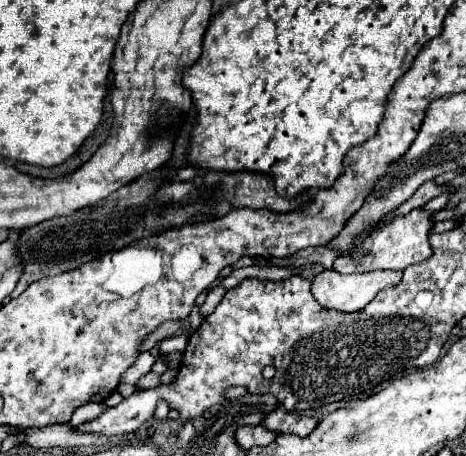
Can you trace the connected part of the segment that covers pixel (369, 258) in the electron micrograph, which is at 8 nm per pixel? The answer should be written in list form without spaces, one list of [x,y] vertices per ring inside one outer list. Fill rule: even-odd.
[[[415,208],[409,214],[395,216],[391,222],[379,224],[369,234],[369,250],[367,252],[351,252],[333,262],[333,270],[337,272],[369,272],[369,270],[403,270],[411,264],[423,262],[431,256],[429,232],[433,228],[433,212],[425,212],[423,208]]]

